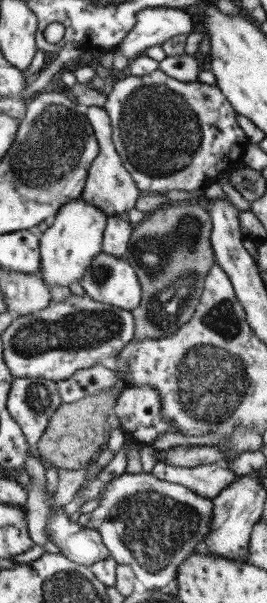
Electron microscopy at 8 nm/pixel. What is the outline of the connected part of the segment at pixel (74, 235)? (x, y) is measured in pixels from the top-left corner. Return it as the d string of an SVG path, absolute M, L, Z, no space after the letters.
M81 196L63 205L59 214L49 223L49 227L39 235L42 255L40 274L49 288L51 285L69 288L69 284L81 282L85 269L103 252L107 213Z

